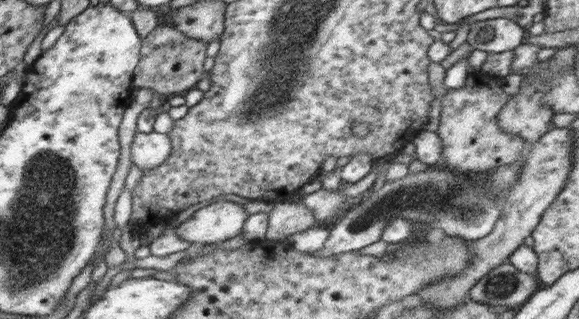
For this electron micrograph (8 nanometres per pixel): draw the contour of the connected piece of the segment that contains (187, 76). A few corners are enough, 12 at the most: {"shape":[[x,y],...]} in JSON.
{"shape":[[161,25],[143,39],[135,89],[192,90],[204,40]]}

